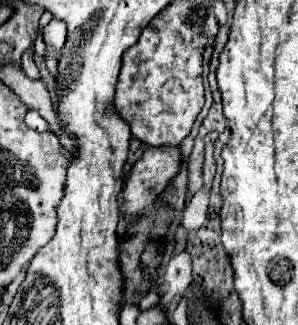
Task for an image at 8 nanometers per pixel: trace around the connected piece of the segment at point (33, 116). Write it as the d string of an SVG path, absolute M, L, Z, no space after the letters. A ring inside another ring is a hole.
M28 109L26 117L24 117L24 123L26 123L28 127L32 127L32 129L48 129L46 119L44 119L36 109Z

